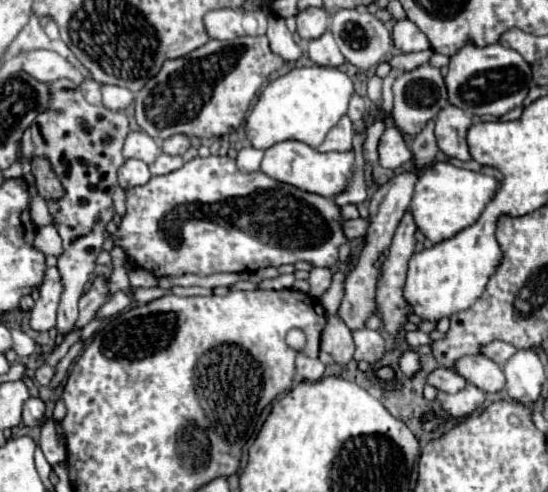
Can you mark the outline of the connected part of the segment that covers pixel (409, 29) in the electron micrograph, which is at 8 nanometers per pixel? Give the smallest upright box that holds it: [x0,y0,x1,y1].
[393,19,429,53]

